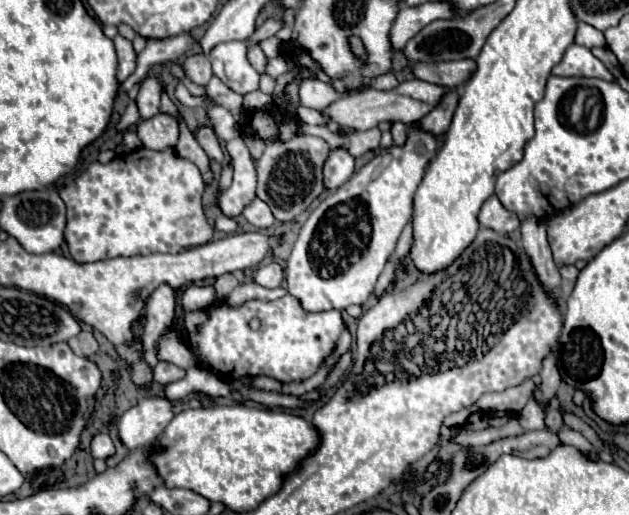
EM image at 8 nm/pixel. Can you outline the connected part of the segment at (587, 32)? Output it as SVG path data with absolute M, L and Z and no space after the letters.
M581 22L575 34L575 42L585 46L585 48L595 48L595 46L605 46L605 36L597 28Z

